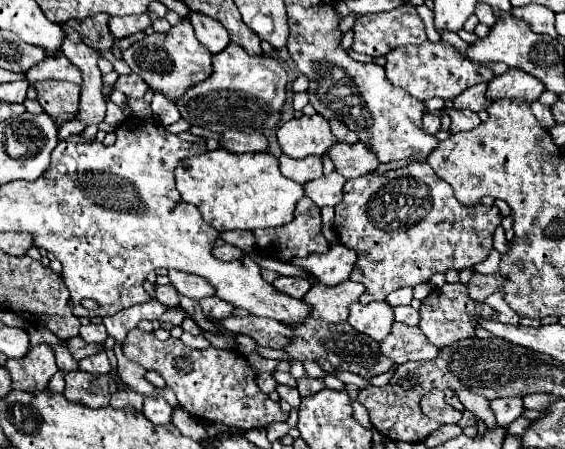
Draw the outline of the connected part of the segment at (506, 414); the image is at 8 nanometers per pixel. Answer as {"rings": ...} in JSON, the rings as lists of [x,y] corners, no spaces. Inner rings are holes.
{"rings":[[[503,397],[503,399],[495,399],[495,401],[491,401],[491,409],[495,411],[495,417],[497,417],[497,423],[499,425],[509,425],[517,417],[523,415],[523,411],[525,411],[523,397]]]}

